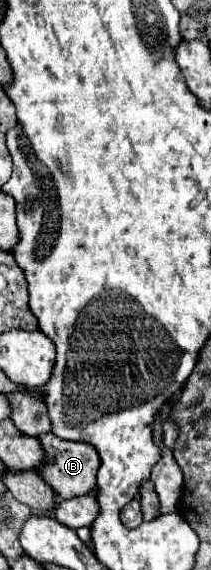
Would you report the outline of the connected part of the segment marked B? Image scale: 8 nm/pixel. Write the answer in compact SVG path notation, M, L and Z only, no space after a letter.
M45 433L37 437L41 441L41 447L45 447L45 461L37 469L37 473L43 477L43 481L55 491L59 499L73 499L79 495L89 495L95 489L95 477L99 469L99 455L89 447L87 443L75 443L59 439L53 433Z

